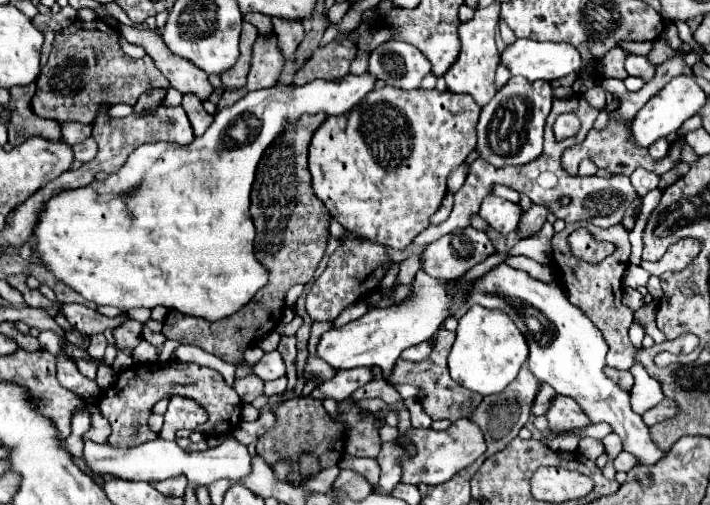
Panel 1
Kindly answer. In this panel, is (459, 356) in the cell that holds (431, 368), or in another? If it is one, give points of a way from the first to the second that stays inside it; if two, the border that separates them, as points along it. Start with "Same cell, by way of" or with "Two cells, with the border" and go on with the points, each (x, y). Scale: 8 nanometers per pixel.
Two cells, with the border (456, 332), (454, 346), (447, 358), (450, 377), (456, 383), (462, 385), (462, 387), (467, 387), (470, 391), (475, 391), (483, 396)

